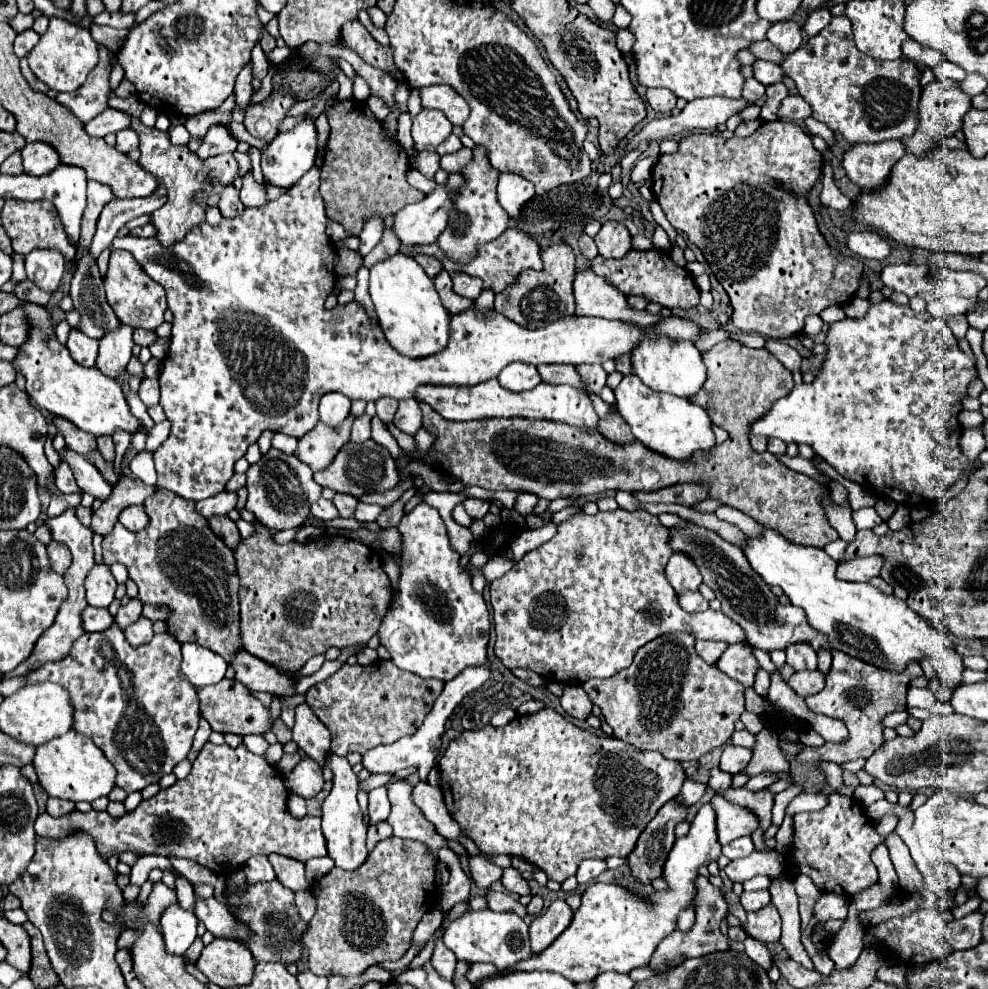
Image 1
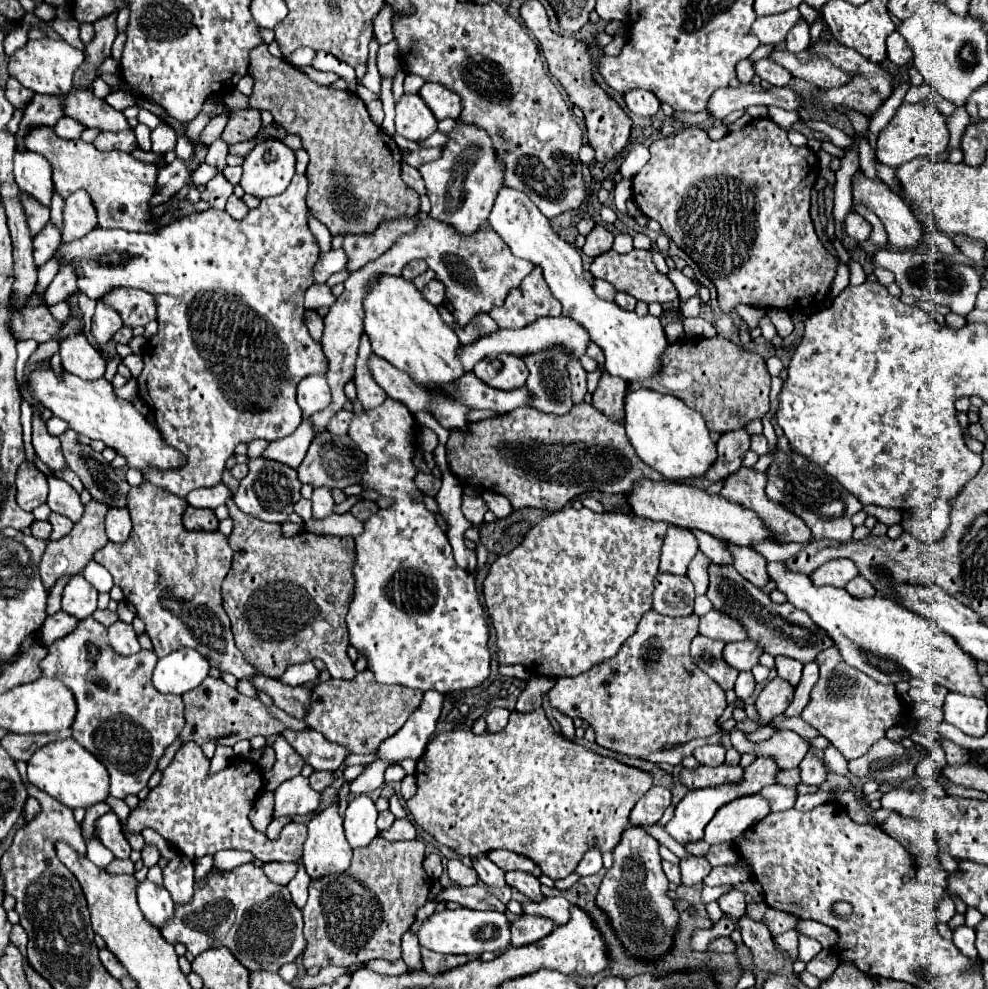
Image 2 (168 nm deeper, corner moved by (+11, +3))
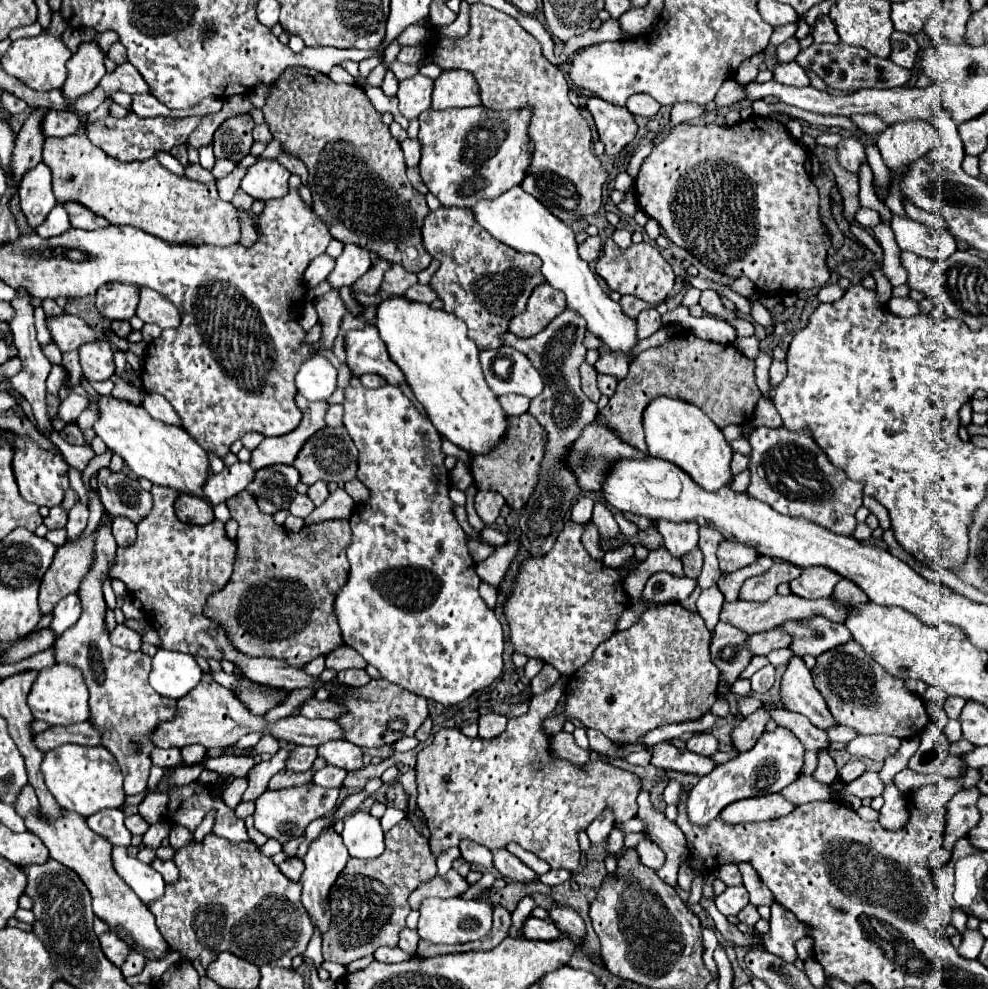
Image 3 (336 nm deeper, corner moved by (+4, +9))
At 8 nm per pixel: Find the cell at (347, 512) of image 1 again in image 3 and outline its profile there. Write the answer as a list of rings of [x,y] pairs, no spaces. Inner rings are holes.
[[[317,482],[317,484],[309,486],[309,492],[307,492],[307,496],[311,498],[311,502],[313,502],[315,506],[323,504],[323,502],[325,502],[325,498],[329,496],[329,490],[327,490],[327,484],[323,484],[323,482]]]

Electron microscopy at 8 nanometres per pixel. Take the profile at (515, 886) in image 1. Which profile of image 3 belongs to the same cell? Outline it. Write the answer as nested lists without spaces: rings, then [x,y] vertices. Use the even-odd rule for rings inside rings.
[[[461,840],[459,842],[459,852],[461,856],[471,862],[471,864],[479,864],[479,866],[485,866],[485,868],[493,868],[493,862],[491,862],[491,852],[471,840]]]

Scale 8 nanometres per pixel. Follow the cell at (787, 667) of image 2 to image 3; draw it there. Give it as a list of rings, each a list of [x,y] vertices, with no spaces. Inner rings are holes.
[[[793,656],[789,660],[787,672],[781,680],[781,694],[783,702],[791,712],[799,712],[811,720],[821,730],[829,730],[835,724],[835,718],[831,716],[823,696],[813,686],[813,678],[809,668],[803,664],[799,656]]]

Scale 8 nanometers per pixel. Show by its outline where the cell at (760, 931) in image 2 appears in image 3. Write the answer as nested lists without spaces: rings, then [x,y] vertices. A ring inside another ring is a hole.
[[[747,904],[747,906],[737,914],[737,918],[739,918],[741,922],[749,924],[749,926],[755,926],[755,922],[759,920],[759,912],[757,912],[757,908],[755,908],[753,904]]]

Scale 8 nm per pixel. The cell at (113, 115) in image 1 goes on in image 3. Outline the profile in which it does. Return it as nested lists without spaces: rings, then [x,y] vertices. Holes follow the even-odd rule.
[[[47,110],[43,116],[43,124],[41,124],[41,132],[45,138],[57,136],[69,136],[75,134],[75,130],[79,128],[79,116],[75,112],[65,112],[65,110]]]

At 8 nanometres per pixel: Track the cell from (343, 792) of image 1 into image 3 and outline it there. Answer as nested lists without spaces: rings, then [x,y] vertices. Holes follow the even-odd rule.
[[[325,828],[321,832],[321,836],[309,846],[309,852],[305,854],[303,862],[305,862],[305,870],[303,870],[303,876],[301,876],[301,886],[303,886],[303,892],[301,892],[301,904],[303,908],[307,910],[309,918],[313,920],[311,924],[321,932],[325,934],[327,928],[329,928],[329,922],[331,922],[331,908],[329,908],[329,890],[331,886],[335,884],[339,872],[345,868],[349,860],[349,852],[343,844],[343,838],[339,834],[335,834],[333,828]]]

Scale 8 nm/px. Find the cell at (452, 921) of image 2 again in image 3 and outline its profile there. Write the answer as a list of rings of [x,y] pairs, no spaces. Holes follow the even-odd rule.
[[[427,898],[419,906],[417,932],[423,940],[429,940],[433,944],[463,944],[487,936],[491,930],[491,916],[493,910],[485,902],[465,898]]]

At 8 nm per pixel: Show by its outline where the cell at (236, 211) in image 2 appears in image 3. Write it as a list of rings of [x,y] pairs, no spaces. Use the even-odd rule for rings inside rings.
[[[239,212],[241,216],[241,222],[243,222],[243,228],[241,228],[241,240],[239,244],[243,244],[245,248],[253,246],[257,242],[257,234],[255,234],[255,228],[251,226],[251,220],[249,220],[249,214],[247,212]]]

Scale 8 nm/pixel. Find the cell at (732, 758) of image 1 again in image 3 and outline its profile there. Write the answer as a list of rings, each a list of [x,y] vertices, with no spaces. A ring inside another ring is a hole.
[[[695,734],[691,740],[685,742],[685,748],[691,750],[691,752],[695,752],[695,754],[711,756],[713,752],[717,752],[719,742],[711,734]]]

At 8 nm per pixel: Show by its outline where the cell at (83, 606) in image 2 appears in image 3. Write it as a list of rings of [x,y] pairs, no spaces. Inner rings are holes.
[[[77,594],[65,596],[53,610],[53,620],[49,624],[49,630],[59,638],[67,628],[71,628],[81,616],[81,600]]]

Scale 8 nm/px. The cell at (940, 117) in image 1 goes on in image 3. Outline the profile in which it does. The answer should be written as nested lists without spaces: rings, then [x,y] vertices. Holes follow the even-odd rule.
[[[909,120],[893,124],[877,138],[887,168],[901,168],[939,146],[939,134],[931,122]]]

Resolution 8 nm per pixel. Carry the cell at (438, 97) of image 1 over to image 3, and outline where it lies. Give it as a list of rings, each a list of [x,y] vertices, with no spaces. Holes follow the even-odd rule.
[[[445,70],[435,80],[433,102],[431,108],[445,110],[445,108],[467,108],[479,106],[479,84],[475,76],[467,70]]]

